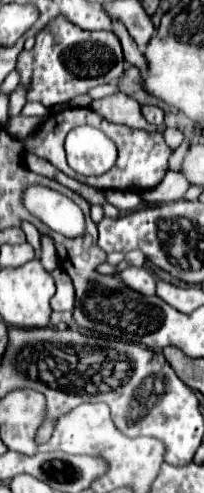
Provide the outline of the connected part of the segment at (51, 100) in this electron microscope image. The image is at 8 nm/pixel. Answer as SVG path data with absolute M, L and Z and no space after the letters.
M56 17L36 35L36 45L18 55L16 71L20 73L22 83L26 79L26 99L52 107L88 93L88 89L98 83L116 83L124 71L124 57L120 41L112 31L84 31L78 29L78 25L64 21L64 17Z

